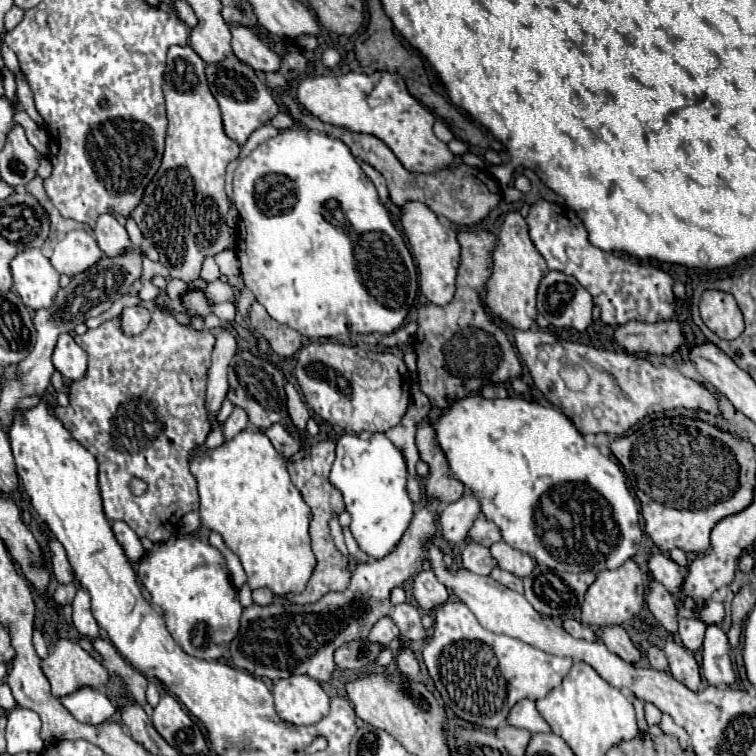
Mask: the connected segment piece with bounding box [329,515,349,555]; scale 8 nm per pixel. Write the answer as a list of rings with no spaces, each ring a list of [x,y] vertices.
[[[333,515],[333,519],[329,521],[329,527],[331,527],[331,535],[333,535],[333,539],[335,539],[335,545],[337,545],[337,549],[339,549],[341,553],[349,555],[349,551],[347,551],[347,547],[345,547],[345,541],[343,541],[341,525],[339,525],[339,521],[337,521],[337,515]]]

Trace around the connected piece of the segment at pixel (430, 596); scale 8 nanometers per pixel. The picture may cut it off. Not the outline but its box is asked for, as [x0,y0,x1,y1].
[413,569,447,611]

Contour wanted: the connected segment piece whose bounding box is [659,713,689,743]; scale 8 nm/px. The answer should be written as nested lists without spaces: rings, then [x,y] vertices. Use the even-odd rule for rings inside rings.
[[[667,713],[663,715],[663,719],[661,719],[659,727],[661,727],[661,731],[663,731],[663,733],[677,735],[681,743],[687,743],[687,741],[689,741],[689,735],[687,735],[687,731],[685,731],[683,727],[679,727],[679,725],[673,721],[673,717],[671,717],[671,715],[667,715]]]

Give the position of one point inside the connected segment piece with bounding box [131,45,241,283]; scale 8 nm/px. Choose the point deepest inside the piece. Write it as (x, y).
(183, 212)

